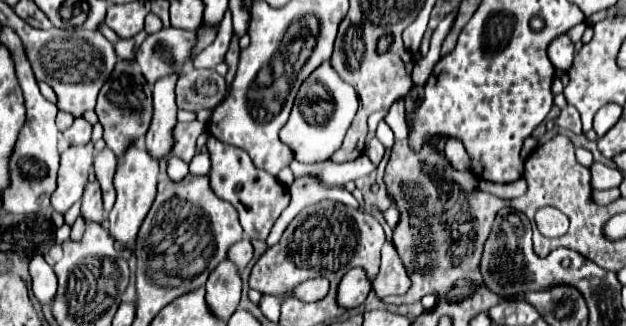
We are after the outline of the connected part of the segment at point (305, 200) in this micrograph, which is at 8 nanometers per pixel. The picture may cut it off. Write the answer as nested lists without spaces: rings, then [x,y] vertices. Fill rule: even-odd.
[[[301,176],[295,178],[295,182],[289,186],[291,190],[291,204],[283,210],[283,214],[279,216],[279,220],[275,222],[271,234],[269,234],[266,244],[271,247],[281,238],[281,234],[285,232],[285,228],[289,226],[289,222],[305,208],[311,204],[317,204],[321,200],[333,200],[333,202],[341,202],[345,206],[351,208],[359,208],[359,202],[351,196],[351,192],[347,192],[345,188],[339,186],[325,186],[319,178],[313,176]]]

